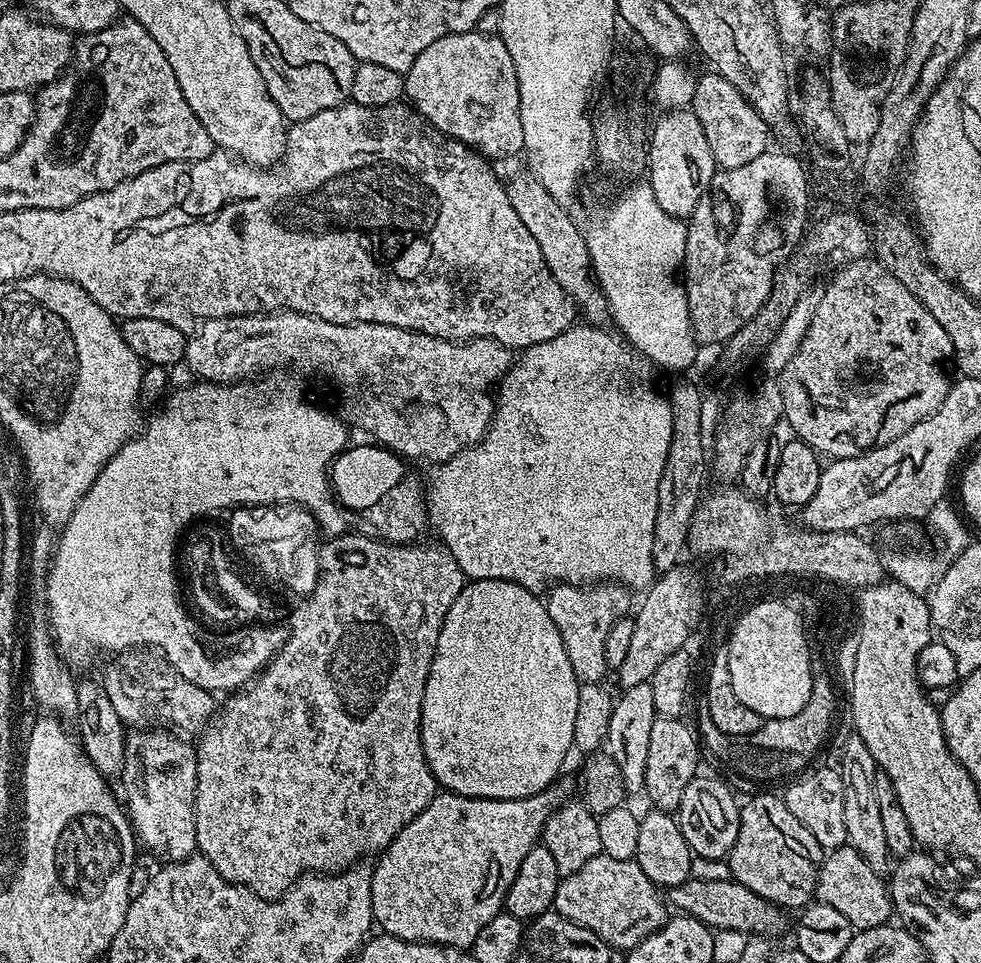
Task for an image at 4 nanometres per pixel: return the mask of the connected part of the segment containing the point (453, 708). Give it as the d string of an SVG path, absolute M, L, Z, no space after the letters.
M474 580L465 583L458 598L454 598L454 606L450 606L446 614L446 622L442 622L442 634L438 634L434 662L430 662L430 674L426 678L426 690L422 694L422 750L437 785L460 796L471 796L474 800L521 800L553 787L568 751L571 753L574 748L574 718L578 714L580 686L581 683L574 674L574 666L570 666L570 658L566 658L562 634L558 634L558 626L554 626L554 618L550 618L547 603L537 593L509 580Z

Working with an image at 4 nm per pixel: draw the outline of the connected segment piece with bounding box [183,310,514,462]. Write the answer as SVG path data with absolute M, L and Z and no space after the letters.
M287 310L205 320L197 327L195 332L187 337L183 358L190 366L193 377L214 384L229 384L231 382L247 380L263 373L265 370L279 369L276 368L279 364L289 364L292 368L305 368L308 372L321 372L322 375L329 376L332 379L332 384L336 387L337 394L340 395L340 404L344 407L345 413L343 412L343 415L346 417L349 425L355 426L357 424L362 431L369 432L373 436L369 436L373 441L388 442L384 440L392 440L390 448L393 453L399 454L401 452L404 456L425 456L428 460L436 460L432 462L449 460L457 456L462 450L474 448L480 443L482 437L487 434L488 427L492 425L494 415L494 396L493 393L488 393L488 387L491 384L492 387L499 385L500 381L507 374L508 369L512 367L513 359L513 349L499 344L496 340L465 340L463 342L443 340L425 332L411 332L398 326L386 326L385 324L335 324L334 322L326 322L317 316L307 316L306 314L298 314L297 312Z

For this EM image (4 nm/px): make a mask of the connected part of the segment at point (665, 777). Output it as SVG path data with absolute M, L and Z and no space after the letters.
M657 715L656 721L651 727L650 733L650 750L647 751L646 770L645 770L645 786L644 792L646 796L652 799L651 807L661 812L675 813L682 802L682 794L686 791L692 779L698 776L696 767L700 764L700 746L701 741L698 739L697 733L694 731L693 725L690 723L683 724L683 719L675 716Z

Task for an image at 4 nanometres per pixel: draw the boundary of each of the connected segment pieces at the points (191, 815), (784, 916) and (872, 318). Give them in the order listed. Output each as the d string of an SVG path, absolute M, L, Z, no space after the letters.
M136 730L125 742L125 758L122 771L126 815L132 822L136 839L148 852L153 852L164 864L177 864L197 855L196 846L196 749L187 739L168 730Z
M703 878L687 880L667 889L666 900L677 913L693 916L713 930L738 930L754 936L776 938L790 928L789 913L785 909L754 894L754 890L746 890L746 886L731 878L714 882L706 882Z
M865 258L837 268L839 269L836 272L836 277L832 281L829 279L824 285L822 302L818 302L818 310L814 310L810 330L806 330L802 344L798 346L798 350L790 358L790 362L786 362L784 369L778 373L778 387L784 407L782 416L785 421L788 419L789 426L796 431L793 432L795 439L806 441L817 454L823 454L825 457L828 455L828 458L832 460L854 458L858 454L869 452L872 448L886 446L886 442L894 442L894 438L906 434L906 430L918 426L918 422L922 422L930 414L934 414L934 410L938 410L938 406L942 406L948 393L950 387L948 364L950 368L953 363L950 334L946 334L946 330L942 330L942 325L936 321L934 314L930 314L930 310L926 310L926 306L922 306L922 302L918 302L918 298L914 298L914 294L910 294L910 290L906 286L902 286L902 282L898 282L898 278L894 278L894 274L887 272L879 260Z

